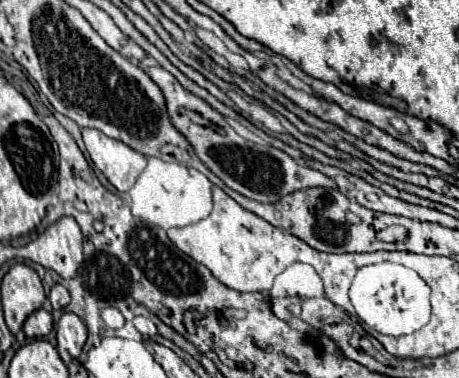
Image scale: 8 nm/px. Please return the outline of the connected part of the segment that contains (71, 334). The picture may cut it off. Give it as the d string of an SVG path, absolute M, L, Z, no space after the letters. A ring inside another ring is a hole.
M63 312L57 322L57 348L61 354L77 358L87 340L87 328L83 320L73 312Z

